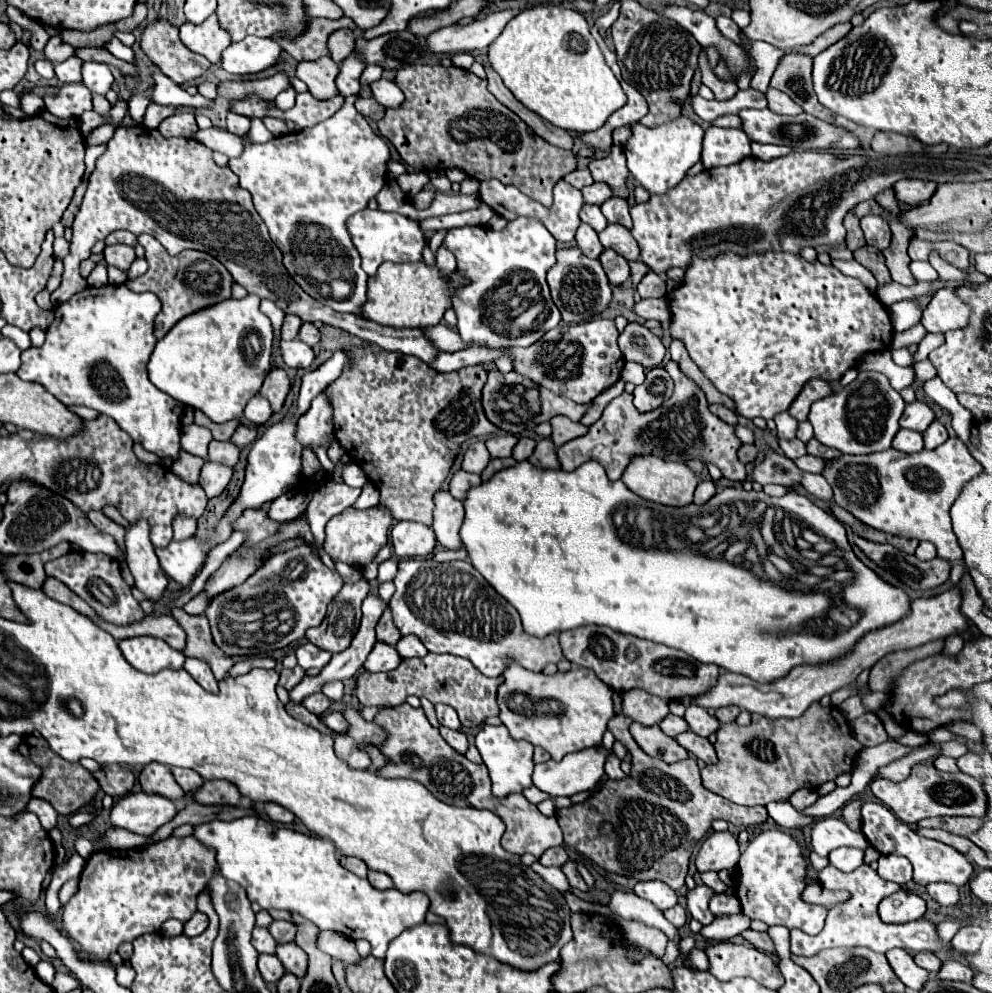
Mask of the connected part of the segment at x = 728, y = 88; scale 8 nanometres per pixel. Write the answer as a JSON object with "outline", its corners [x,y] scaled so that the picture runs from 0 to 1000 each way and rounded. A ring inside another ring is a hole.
{"outline":[[[710,51],[706,53],[706,72],[708,72],[708,84],[714,86],[714,88],[720,92],[720,96],[722,96],[722,100],[725,102],[738,99],[745,92],[743,84],[730,84],[728,80],[724,80],[724,78],[716,72]]]}

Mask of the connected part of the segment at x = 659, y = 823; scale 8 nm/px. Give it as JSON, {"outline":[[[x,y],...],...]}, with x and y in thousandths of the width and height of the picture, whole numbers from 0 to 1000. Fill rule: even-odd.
{"outline":[[[619,720],[613,726],[613,734],[619,736],[621,746],[635,756],[637,778],[627,784],[625,791],[621,787],[613,787],[609,791],[609,803],[605,803],[603,809],[583,809],[560,817],[563,831],[569,839],[571,851],[583,855],[611,877],[631,881],[641,887],[663,885],[683,897],[690,893],[698,855],[712,841],[720,825],[730,825],[744,833],[758,833],[770,829],[774,819],[772,813],[742,811],[714,797],[706,787],[706,774],[698,762],[677,770],[653,762],[637,744],[633,736],[636,728],[637,725],[629,720]],[[623,795],[625,809],[621,809]],[[607,827],[619,831],[619,837],[611,843],[605,841]]]}

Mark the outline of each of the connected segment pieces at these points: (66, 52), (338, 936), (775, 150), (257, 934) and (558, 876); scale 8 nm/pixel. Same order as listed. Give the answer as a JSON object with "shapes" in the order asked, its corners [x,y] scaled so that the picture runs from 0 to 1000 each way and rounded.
{"shapes":[[[[54,35],[54,37],[50,37],[50,41],[46,43],[46,47],[44,47],[44,55],[46,55],[46,59],[50,59],[50,61],[54,61],[54,63],[58,63],[58,61],[65,61],[65,59],[69,59],[69,57],[73,57],[75,55],[75,47],[73,45],[69,45],[69,43],[65,43],[58,35]]],[[[323,938],[321,940],[321,956],[331,960],[337,966],[345,966],[349,972],[351,970],[361,970],[361,958],[357,954],[357,948],[345,940],[337,938]]],[[[758,144],[758,156],[766,158],[766,160],[778,160],[778,158],[786,158],[786,156],[794,156],[796,152],[800,152],[798,148],[792,146],[770,146],[770,144]]],[[[256,934],[256,938],[254,938],[254,952],[258,954],[260,960],[276,960],[278,954],[280,954],[280,950],[272,942],[272,938],[266,936],[266,934]]],[[[538,869],[536,871],[536,875],[550,887],[550,889],[554,889],[556,893],[560,893],[563,897],[573,897],[575,895],[575,891],[573,891],[573,887],[571,887],[571,881],[567,879],[567,875],[565,873],[548,873],[546,869]]]]}

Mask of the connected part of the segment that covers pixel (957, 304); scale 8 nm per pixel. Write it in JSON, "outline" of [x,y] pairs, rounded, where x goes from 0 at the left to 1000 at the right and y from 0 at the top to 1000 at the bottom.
{"outline":[[[946,291],[931,311],[929,327],[935,335],[954,335],[972,329],[978,315],[978,307],[966,301],[960,291]]]}

